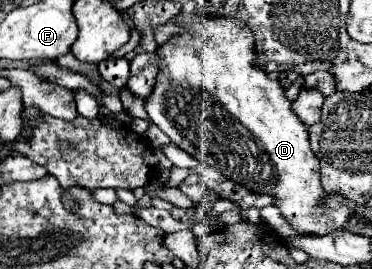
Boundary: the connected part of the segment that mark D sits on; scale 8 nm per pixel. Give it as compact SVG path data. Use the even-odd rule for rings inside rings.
M188 16L180 18L188 28L180 36L174 36L164 48L158 48L160 56L160 80L156 92L146 100L146 112L150 120L168 138L198 158L200 164L220 170L228 180L246 186L250 192L268 194L274 198L274 206L282 218L300 234L324 236L344 226L352 214L352 206L330 208L324 204L328 192L320 184L320 164L308 142L308 128L290 110L290 100L284 96L284 88L278 80L270 80L264 70L252 66L254 44L248 28L232 18L208 18Z

